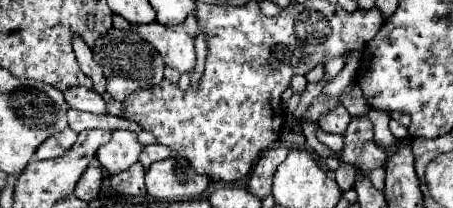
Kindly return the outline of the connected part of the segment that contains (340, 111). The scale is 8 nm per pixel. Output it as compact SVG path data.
M339 105L339 107L335 107L333 111L329 111L329 115L323 115L323 117L321 117L319 127L321 127L325 133L345 133L349 121L351 121L349 113L345 111L343 105Z

